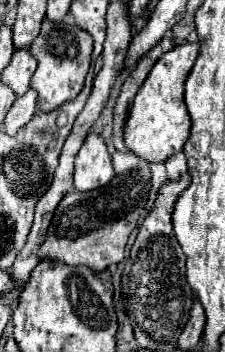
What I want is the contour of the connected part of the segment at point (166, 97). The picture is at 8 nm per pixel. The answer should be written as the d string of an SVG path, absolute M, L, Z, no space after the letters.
M182 43L176 45L172 51L164 53L152 67L150 75L146 77L144 85L140 87L140 91L132 101L124 129L124 143L134 155L158 163L182 151L190 135L190 115L184 103L184 83L196 59L198 59L198 43Z

